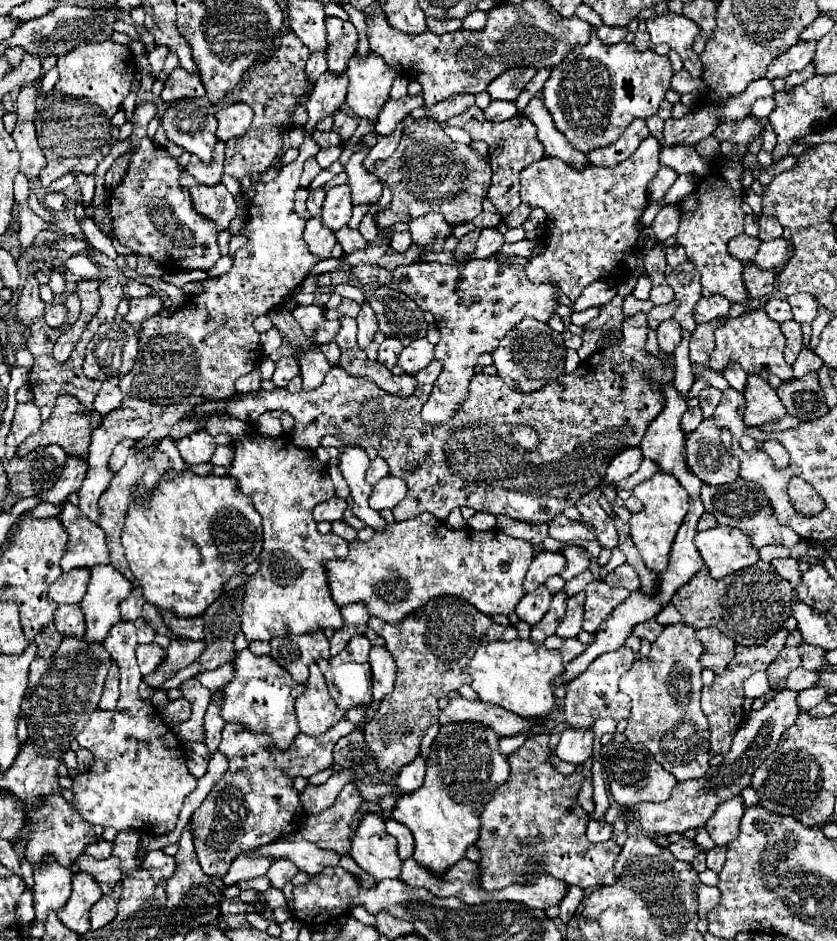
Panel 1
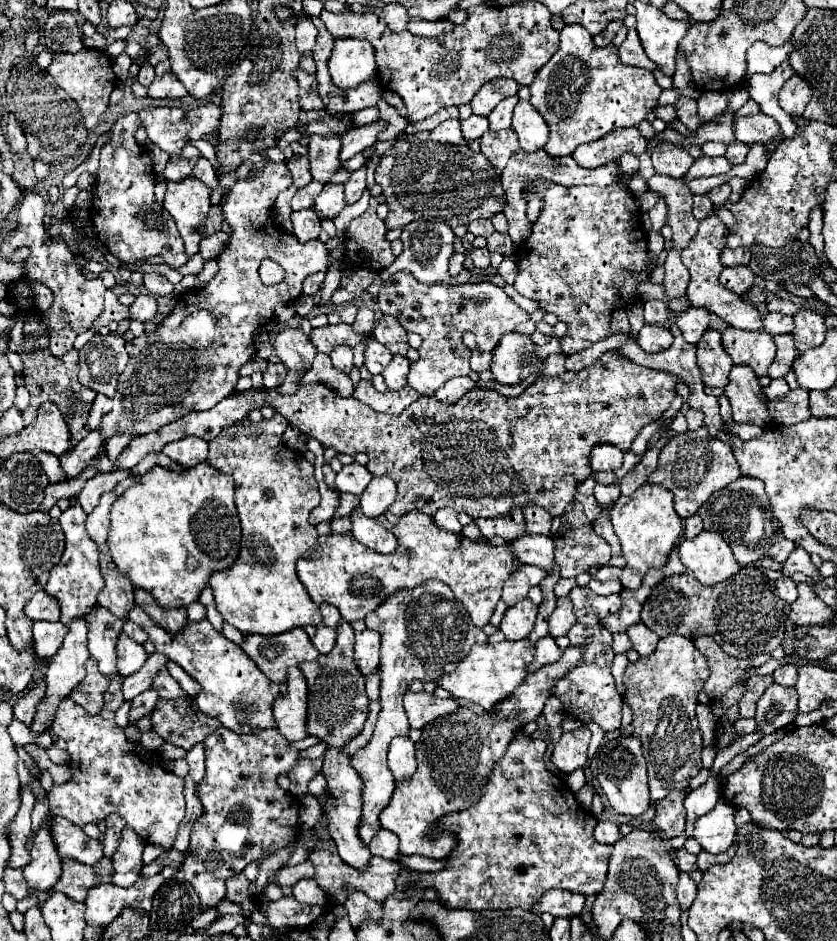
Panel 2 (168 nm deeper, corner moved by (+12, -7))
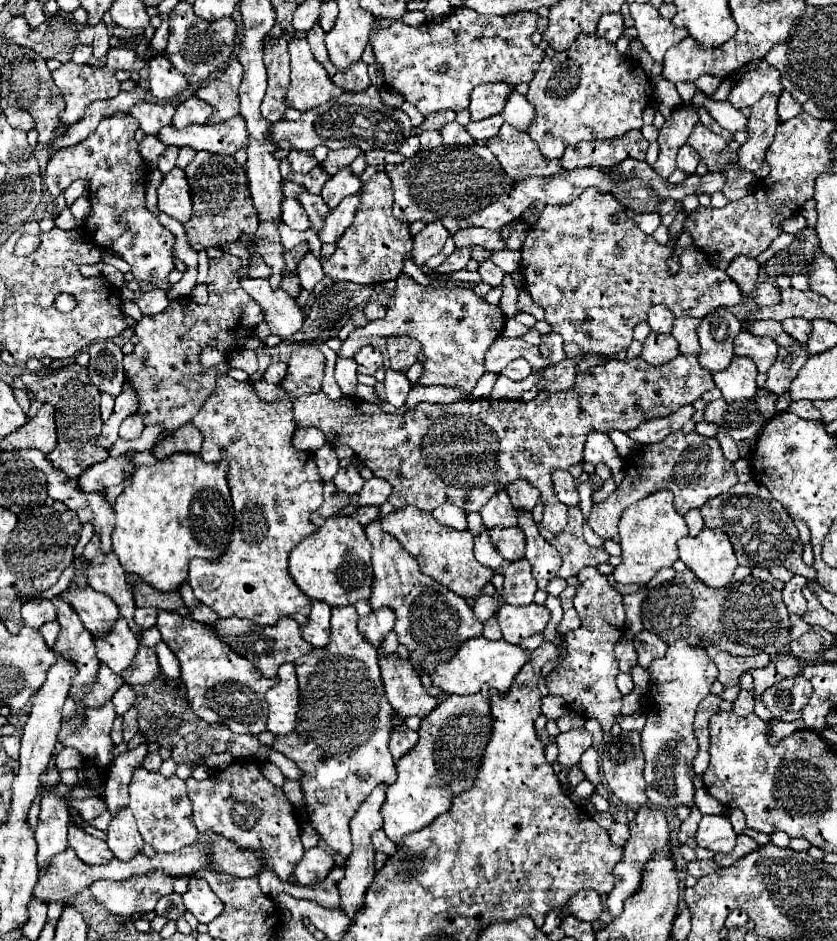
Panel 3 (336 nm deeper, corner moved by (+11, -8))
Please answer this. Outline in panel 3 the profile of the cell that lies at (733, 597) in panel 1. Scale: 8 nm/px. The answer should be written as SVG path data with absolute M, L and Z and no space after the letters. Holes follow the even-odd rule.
M687 569L677 573L673 581L647 589L641 617L645 629L659 635L665 643L679 639L697 647L715 643L723 651L743 657L759 653L779 655L789 647L789 611L783 605L781 593L771 583L763 583L753 575L725 589L709 589Z

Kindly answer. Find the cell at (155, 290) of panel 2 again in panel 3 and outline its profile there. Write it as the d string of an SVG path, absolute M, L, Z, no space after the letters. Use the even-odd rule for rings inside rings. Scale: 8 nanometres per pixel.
M129 113L103 117L99 127L85 141L65 147L57 151L53 159L49 159L45 169L45 185L55 199L75 179L87 179L91 215L83 225L83 233L101 249L113 251L125 259L131 265L131 273L137 281L153 281L157 287L169 291L171 283L167 281L167 275L175 263L175 257L171 257L175 235L165 229L145 207L147 167L133 137L137 129L137 121Z

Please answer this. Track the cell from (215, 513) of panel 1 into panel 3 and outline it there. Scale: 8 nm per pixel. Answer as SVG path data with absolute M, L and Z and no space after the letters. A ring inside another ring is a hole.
M173 453L155 465L143 465L133 471L131 485L123 489L115 503L115 529L113 529L113 551L121 565L129 573L137 573L141 579L159 591L175 591L187 581L189 559L203 557L215 559L223 553L233 531L233 505L225 477L227 461L205 463L193 453Z

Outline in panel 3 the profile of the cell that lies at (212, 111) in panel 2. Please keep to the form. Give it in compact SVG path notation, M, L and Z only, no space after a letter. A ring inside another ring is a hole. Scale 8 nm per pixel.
M191 95L177 105L177 111L173 115L173 127L181 129L193 123L207 123L209 115L211 115L211 107L205 101Z

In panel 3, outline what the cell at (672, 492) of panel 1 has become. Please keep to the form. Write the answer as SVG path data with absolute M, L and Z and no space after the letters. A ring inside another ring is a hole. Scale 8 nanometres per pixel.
M655 491L623 511L619 521L619 535L623 561L613 571L615 581L623 585L645 585L657 575L661 567L671 567L679 559L677 541L687 535L687 523L681 515L677 515L673 507L673 495L669 495L669 491Z

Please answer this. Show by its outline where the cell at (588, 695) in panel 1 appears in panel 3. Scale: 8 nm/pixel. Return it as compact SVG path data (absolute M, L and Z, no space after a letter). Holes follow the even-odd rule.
M585 567L577 573L577 595L575 609L581 617L581 627L563 635L567 643L567 655L561 661L559 669L549 673L547 689L553 695L561 695L565 705L583 715L593 717L601 723L603 731L609 731L615 723L615 717L621 711L621 693L615 687L615 677L619 675L619 663L613 653L615 643L623 637L625 629L625 609L623 595L615 591L607 577L601 575L595 567Z

